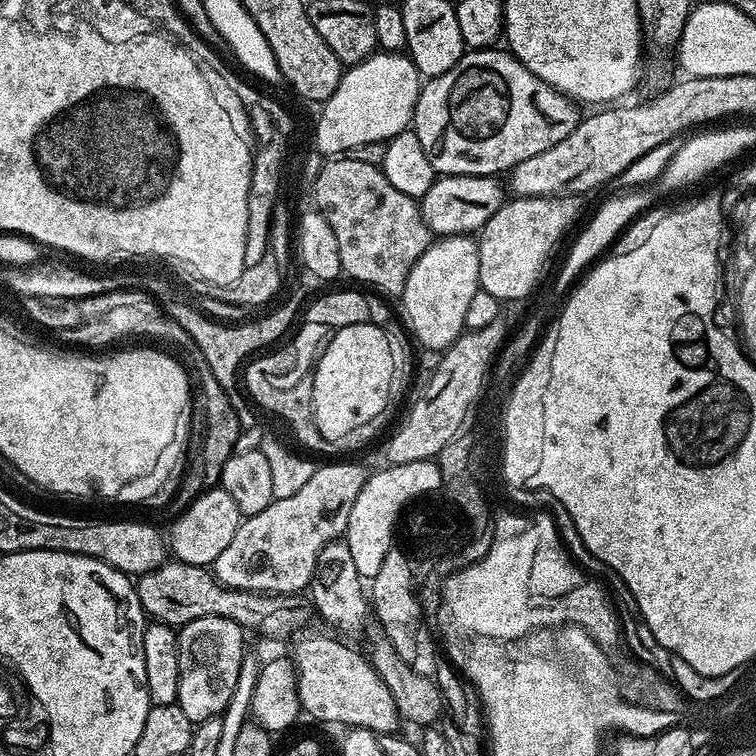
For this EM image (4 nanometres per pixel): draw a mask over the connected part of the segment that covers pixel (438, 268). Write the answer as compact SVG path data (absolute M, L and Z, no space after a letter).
M471 235L433 239L418 262L414 262L398 298L398 312L409 337L421 349L448 349L465 331L466 309L479 291L477 241Z

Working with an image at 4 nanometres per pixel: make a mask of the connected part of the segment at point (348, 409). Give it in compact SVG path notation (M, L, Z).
M377 324L346 326L334 334L310 377L312 385L312 420L329 442L337 442L350 430L383 413L390 400L389 388L394 371L390 342Z

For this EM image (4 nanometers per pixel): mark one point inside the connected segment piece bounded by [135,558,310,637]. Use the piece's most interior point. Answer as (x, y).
(174, 593)

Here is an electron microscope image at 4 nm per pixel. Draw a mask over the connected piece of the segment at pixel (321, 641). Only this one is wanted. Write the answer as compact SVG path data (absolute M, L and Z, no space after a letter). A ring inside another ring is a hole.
M308 632L295 637L290 659L296 666L296 685L300 707L324 724L344 724L348 728L369 728L377 734L395 733L402 724L394 706L394 694L376 673L371 659L355 652L335 635ZM336 639L336 640L335 640ZM344 643L344 644L343 644Z

